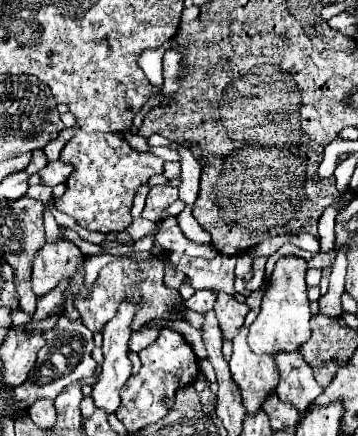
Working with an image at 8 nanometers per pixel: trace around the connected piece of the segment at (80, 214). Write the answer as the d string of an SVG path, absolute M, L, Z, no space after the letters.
M78 130L72 140L66 142L60 160L74 170L66 180L66 192L56 198L54 206L72 216L82 228L96 232L124 230L130 226L132 200L136 190L156 174L164 174L164 160L148 152L138 152L128 146L120 132L114 134L86 134Z

